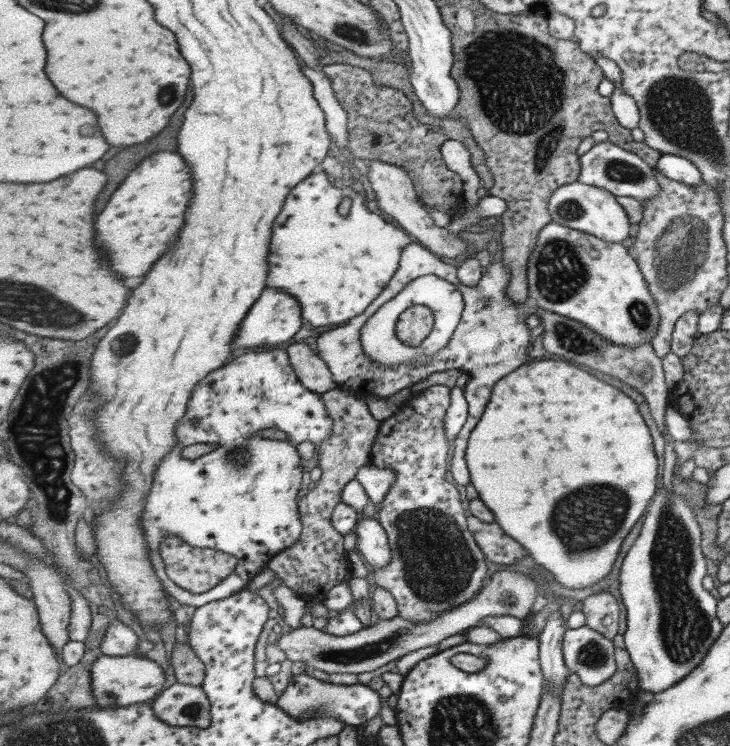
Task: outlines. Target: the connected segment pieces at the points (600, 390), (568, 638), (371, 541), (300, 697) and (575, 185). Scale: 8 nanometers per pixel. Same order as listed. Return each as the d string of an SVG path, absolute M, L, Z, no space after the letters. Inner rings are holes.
M541 360L541 362L529 362L523 364L519 370L511 372L499 386L495 386L495 394L491 398L491 406L487 406L487 414L483 416L483 422L475 428L475 434L471 434L471 442L466 450L466 459L471 466L472 484L477 486L479 496L483 502L495 512L497 522L516 538L528 550L537 564L547 569L566 588L585 588L594 585L611 574L614 564L618 561L623 542L629 536L631 530L647 513L652 498L659 491L659 479L661 473L661 459L657 457L655 446L653 446L653 435L639 412L637 402L621 392L619 388L599 380L597 376L571 366L567 362L559 360Z
M589 625L569 629L565 634L564 658L571 673L577 674L587 686L599 686L611 680L617 674L618 663L615 657L616 648L611 640L599 634Z
M361 516L355 533L355 546L364 556L370 569L378 569L391 562L393 553L388 534L379 519Z
M304 672L290 680L280 695L277 705L287 711L287 714L301 721L304 718L313 719L318 712L326 712L327 715L331 714L335 718L338 716L347 725L358 727L379 716L378 714L383 708L383 700L368 684L337 685L331 682L321 682Z
M579 181L572 182L555 191L550 198L550 213L554 218L553 221L595 235L607 242L625 243L629 234L632 234L636 228L615 194Z

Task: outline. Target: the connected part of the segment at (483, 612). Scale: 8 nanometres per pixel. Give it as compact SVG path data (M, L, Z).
M497 569L490 578L486 578L478 596L457 608L451 608L451 611L441 613L435 621L413 623L397 616L391 620L379 620L377 624L371 625L371 628L364 628L350 636L331 636L317 628L303 627L281 636L278 646L291 661L303 661L308 667L324 673L373 672L395 658L400 659L421 648L437 646L449 636L466 634L489 616L515 616L521 620L532 617L531 607L535 604L539 591L537 583L531 578L508 569Z

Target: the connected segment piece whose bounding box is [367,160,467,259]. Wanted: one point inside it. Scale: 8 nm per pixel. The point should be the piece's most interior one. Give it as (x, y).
(396, 193)

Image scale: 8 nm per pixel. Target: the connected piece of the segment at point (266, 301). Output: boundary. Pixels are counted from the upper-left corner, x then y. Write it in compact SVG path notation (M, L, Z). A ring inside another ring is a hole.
M267 287L258 301L246 314L242 325L234 340L235 347L249 348L249 346L271 346L271 344L283 344L291 340L301 328L303 328L303 318L301 318L301 304L279 290Z

